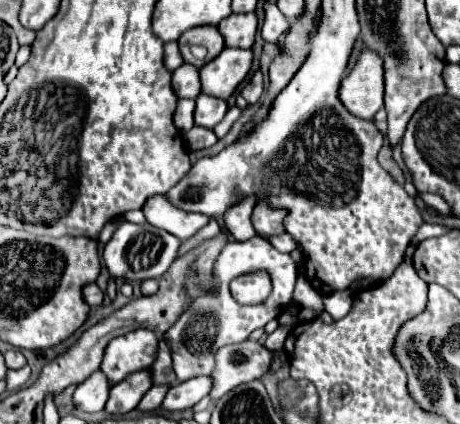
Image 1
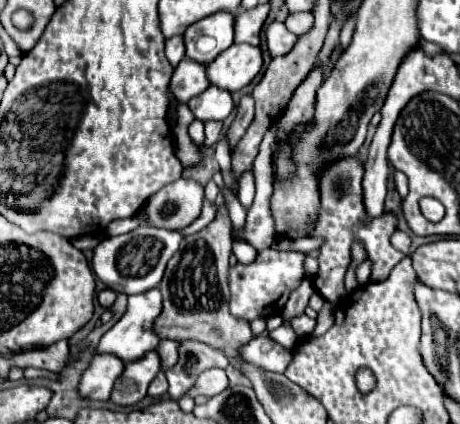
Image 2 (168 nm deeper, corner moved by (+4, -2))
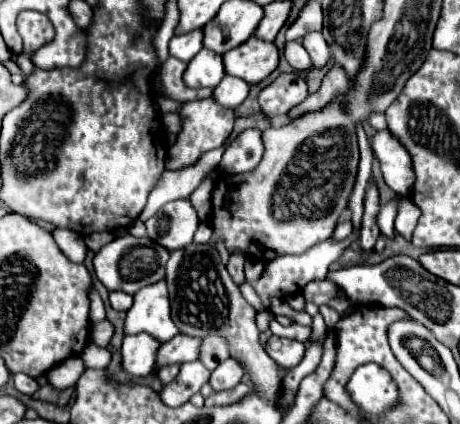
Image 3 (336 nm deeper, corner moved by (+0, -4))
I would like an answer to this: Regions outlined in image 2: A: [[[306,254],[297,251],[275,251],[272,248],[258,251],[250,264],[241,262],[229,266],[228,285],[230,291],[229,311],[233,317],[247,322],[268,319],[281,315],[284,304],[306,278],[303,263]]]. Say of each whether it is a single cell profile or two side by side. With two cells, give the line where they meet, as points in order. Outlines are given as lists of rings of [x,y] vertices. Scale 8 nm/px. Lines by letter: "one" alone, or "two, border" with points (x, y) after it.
A: one

